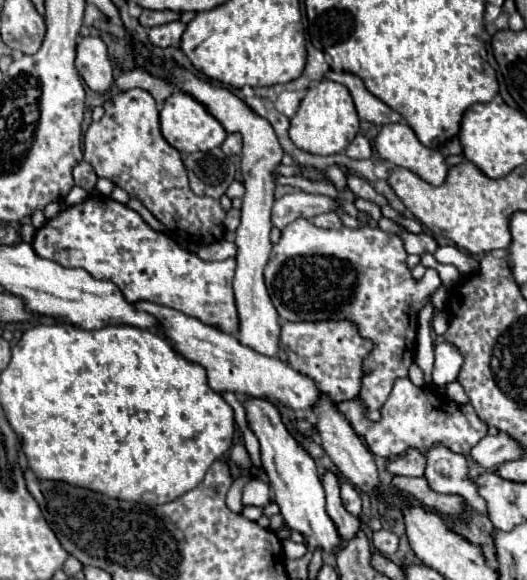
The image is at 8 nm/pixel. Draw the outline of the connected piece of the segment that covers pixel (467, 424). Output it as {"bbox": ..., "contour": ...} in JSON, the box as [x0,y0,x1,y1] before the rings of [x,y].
{"bbox":[336,378,488,458],"contour":[[[398,378],[394,382],[392,392],[386,404],[382,406],[380,422],[370,422],[364,416],[364,408],[358,402],[358,398],[348,402],[338,402],[336,406],[346,414],[354,432],[366,438],[368,448],[382,458],[392,458],[394,454],[402,454],[406,446],[418,446],[418,450],[426,452],[426,448],[430,448],[436,442],[442,442],[454,452],[468,454],[468,450],[474,444],[478,444],[482,436],[486,436],[488,432],[488,424],[480,420],[476,412],[472,412],[470,404],[456,404],[446,394],[434,394],[434,390],[430,392],[428,388],[414,386],[408,378]]]}

